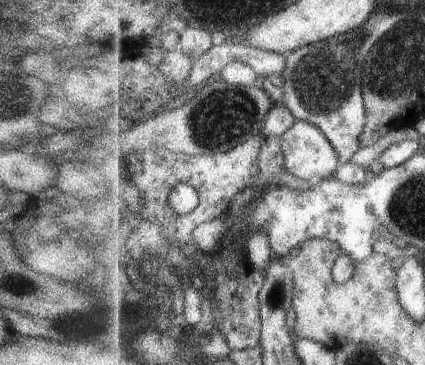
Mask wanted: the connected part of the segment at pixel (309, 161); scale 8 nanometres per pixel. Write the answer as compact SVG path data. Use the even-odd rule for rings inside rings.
M296 120L296 124L284 132L281 148L284 154L285 171L306 182L332 177L341 165L341 157L334 144L316 124L308 120Z

